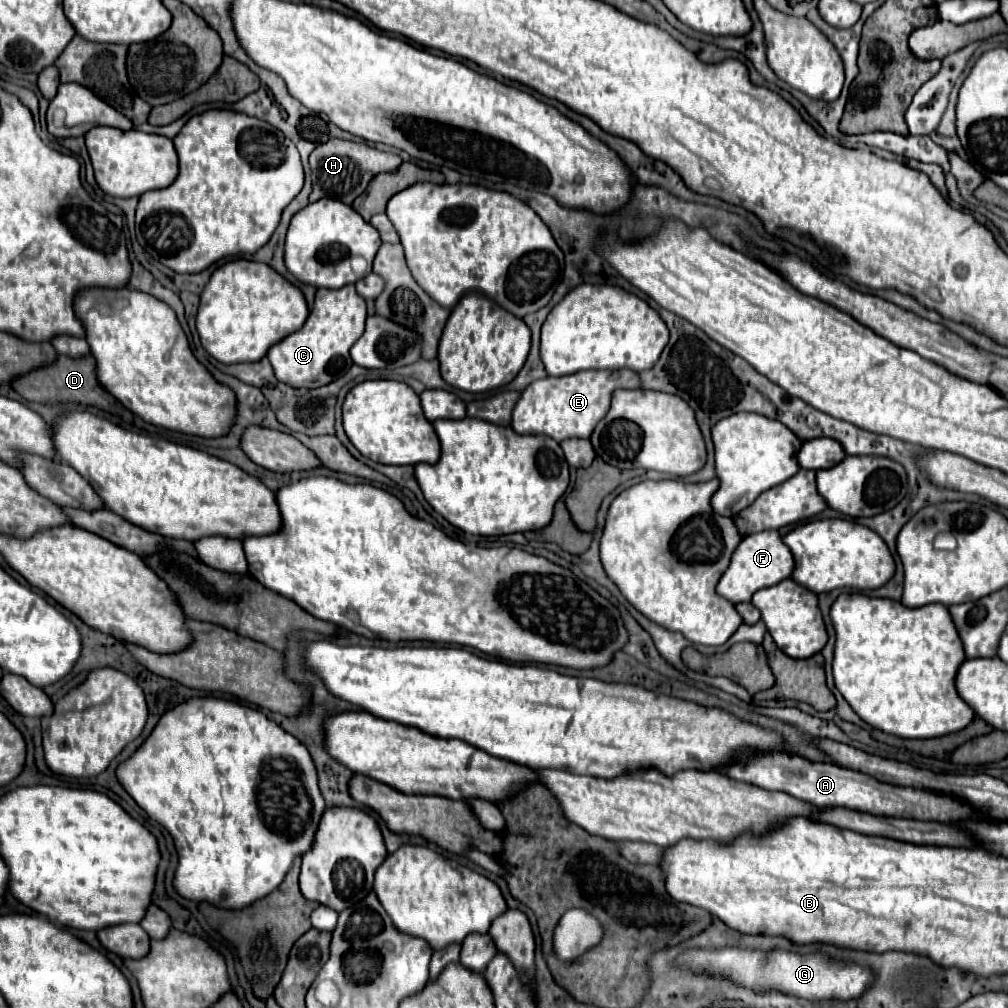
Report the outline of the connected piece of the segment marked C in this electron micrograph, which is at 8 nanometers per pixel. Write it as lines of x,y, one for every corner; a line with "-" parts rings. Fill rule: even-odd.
347,285
335,291
319,289
305,325
267,351
267,359
275,371
275,377
291,387
307,389
323,387
339,379
353,365
349,349
363,335
365,317
367,317
365,299
357,295
355,285

